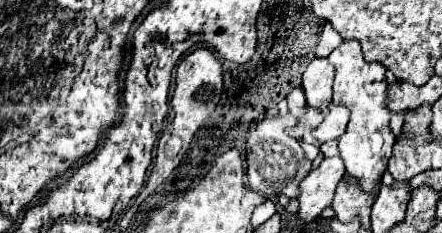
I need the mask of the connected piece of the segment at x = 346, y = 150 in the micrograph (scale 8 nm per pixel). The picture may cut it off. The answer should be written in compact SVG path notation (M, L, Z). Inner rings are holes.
M356 39L342 41L330 55L328 61L336 67L334 77L334 103L350 109L350 123L346 133L338 141L340 157L344 159L346 171L356 177L364 191L372 191L380 175L386 171L386 163L392 155L396 135L390 131L390 111L386 107L388 81L386 69L380 63L368 63L362 57L360 43Z

